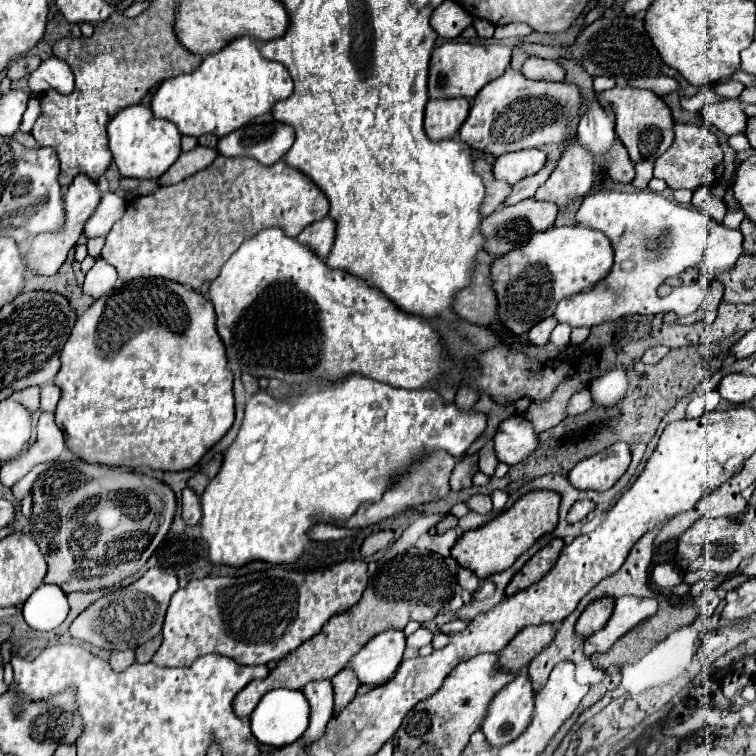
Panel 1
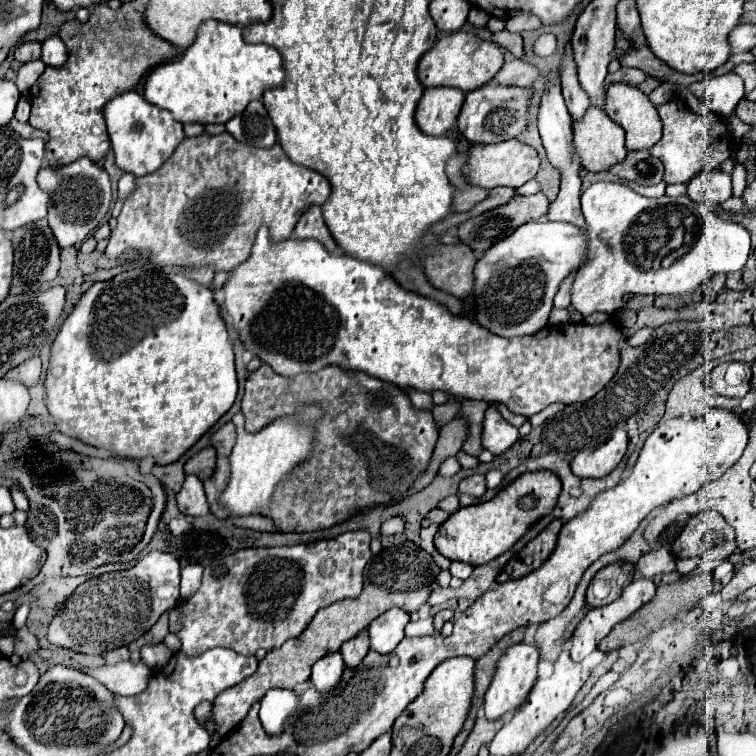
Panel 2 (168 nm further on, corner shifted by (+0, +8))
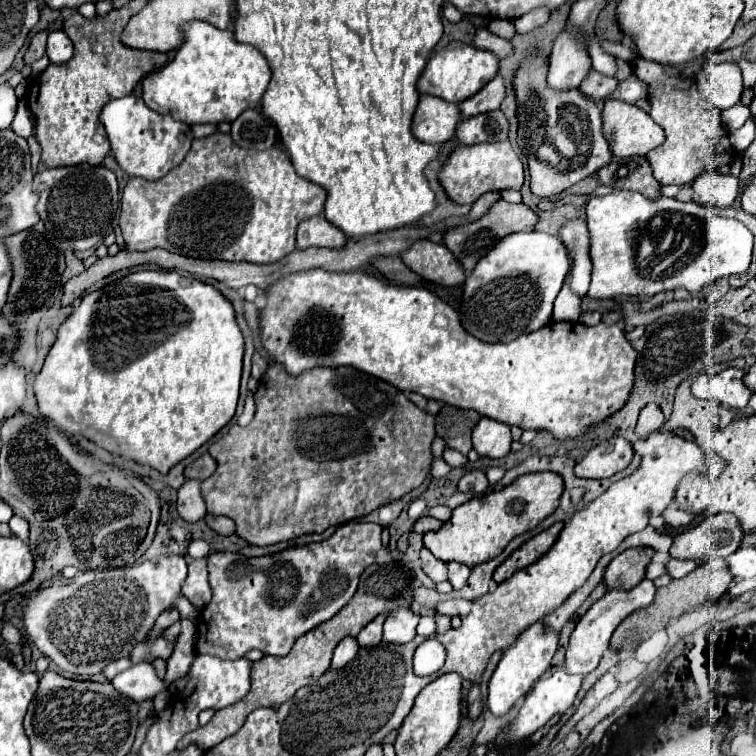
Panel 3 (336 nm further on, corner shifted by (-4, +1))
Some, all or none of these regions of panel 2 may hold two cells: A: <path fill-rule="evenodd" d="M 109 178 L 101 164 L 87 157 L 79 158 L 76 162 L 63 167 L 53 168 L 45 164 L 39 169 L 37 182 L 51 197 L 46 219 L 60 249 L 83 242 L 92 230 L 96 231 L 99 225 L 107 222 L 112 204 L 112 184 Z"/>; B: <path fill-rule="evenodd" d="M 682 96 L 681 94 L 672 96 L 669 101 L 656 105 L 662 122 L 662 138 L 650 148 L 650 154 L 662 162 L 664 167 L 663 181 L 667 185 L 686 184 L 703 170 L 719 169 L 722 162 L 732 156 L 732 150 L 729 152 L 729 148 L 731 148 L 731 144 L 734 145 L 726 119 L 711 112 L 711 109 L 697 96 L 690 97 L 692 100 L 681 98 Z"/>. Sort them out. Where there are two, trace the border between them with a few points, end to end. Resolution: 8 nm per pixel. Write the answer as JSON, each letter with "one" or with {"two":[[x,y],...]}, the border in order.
{"A":"one","B":"one"}

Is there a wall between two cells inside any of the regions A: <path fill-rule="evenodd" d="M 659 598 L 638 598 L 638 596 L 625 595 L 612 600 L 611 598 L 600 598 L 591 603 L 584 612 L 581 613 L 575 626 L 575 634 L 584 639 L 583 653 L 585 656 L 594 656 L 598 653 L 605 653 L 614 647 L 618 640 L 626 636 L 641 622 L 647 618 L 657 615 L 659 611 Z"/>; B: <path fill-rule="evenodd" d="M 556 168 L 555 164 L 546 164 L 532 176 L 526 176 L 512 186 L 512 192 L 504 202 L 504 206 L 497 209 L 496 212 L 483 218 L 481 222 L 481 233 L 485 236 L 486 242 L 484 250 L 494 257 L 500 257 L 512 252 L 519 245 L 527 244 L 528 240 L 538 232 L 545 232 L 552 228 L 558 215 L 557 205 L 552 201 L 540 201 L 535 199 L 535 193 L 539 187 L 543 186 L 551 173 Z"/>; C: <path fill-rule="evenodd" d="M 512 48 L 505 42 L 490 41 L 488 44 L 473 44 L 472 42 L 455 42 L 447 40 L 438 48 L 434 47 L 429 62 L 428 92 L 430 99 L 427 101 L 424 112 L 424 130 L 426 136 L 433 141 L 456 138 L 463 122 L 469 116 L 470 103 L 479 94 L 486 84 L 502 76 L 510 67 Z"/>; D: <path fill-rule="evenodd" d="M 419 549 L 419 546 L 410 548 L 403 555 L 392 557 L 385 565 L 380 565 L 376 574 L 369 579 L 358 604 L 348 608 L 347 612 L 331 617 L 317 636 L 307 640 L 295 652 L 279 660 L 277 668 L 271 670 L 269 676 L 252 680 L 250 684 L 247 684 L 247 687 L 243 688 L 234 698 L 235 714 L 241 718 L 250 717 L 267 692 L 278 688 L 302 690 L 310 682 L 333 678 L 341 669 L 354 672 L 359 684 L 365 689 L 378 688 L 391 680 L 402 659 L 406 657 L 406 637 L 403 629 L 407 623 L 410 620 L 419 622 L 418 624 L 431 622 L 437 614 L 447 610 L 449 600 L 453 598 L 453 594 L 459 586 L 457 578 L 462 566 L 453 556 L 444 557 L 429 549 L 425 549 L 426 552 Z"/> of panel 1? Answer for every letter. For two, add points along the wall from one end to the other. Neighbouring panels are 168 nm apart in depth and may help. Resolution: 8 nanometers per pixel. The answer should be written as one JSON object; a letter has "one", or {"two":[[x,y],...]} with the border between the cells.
{"A":{"two":[[614,600],[613,609],[604,625],[584,639]]},"B":{"two":[[534,197],[527,197],[516,203],[504,205]]},"C":{"two":[[430,99],[462,96],[470,101]]},"D":{"two":[[402,631],[394,628],[380,631],[371,637],[346,662],[344,668]]}}

